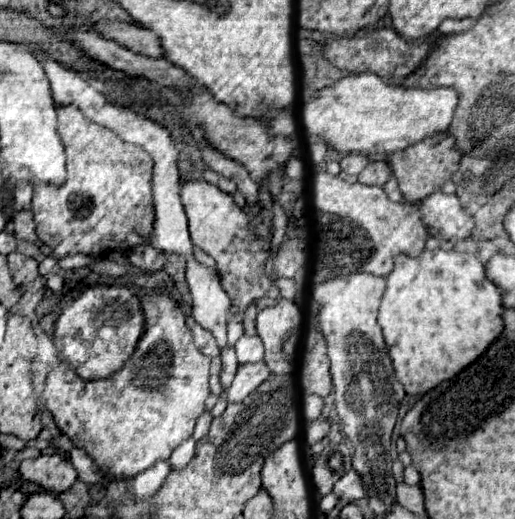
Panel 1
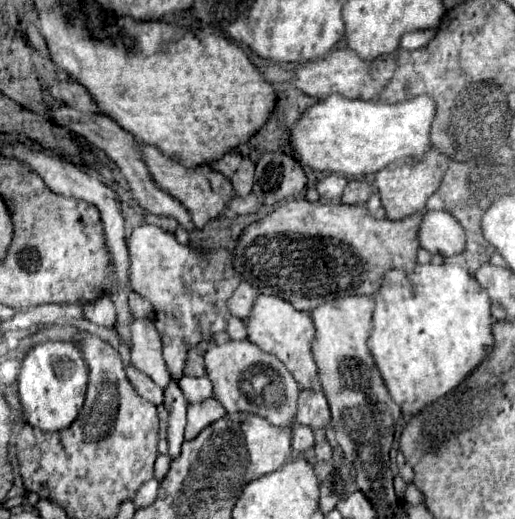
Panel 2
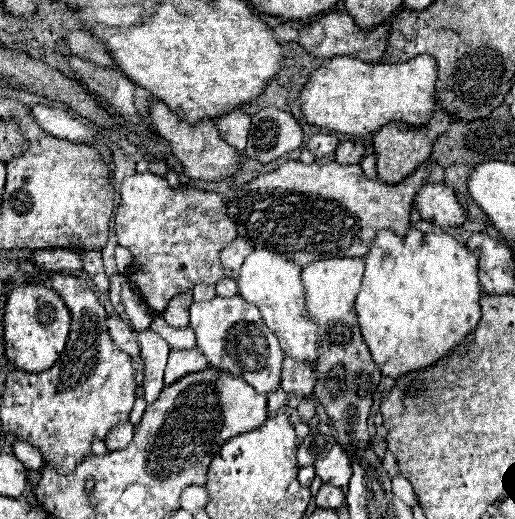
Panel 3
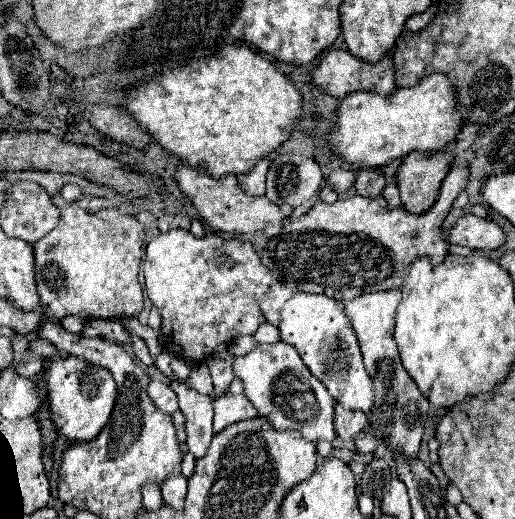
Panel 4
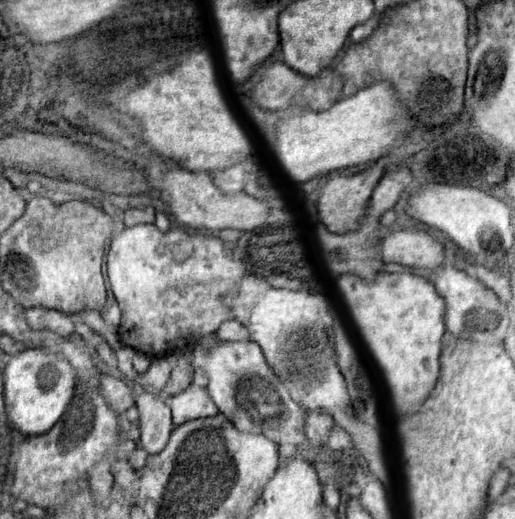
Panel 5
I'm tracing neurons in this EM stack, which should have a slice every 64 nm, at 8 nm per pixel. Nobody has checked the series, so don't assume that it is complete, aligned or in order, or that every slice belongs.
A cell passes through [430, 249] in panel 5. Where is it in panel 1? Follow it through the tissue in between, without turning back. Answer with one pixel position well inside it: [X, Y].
[441, 214]

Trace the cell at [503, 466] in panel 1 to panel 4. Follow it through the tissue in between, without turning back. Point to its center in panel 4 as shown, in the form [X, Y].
[514, 451]

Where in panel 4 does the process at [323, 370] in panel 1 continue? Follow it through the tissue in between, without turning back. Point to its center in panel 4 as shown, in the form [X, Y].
[348, 424]

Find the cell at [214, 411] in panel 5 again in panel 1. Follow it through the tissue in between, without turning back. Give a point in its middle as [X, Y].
[248, 379]

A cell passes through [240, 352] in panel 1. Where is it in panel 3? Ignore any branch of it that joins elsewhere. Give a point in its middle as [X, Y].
[179, 340]

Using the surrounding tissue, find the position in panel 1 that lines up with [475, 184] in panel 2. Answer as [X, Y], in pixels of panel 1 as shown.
[497, 177]

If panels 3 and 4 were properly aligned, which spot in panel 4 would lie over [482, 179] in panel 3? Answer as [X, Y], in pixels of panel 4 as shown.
[503, 194]

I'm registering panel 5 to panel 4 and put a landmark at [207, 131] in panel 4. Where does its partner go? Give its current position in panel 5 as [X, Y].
[182, 124]

